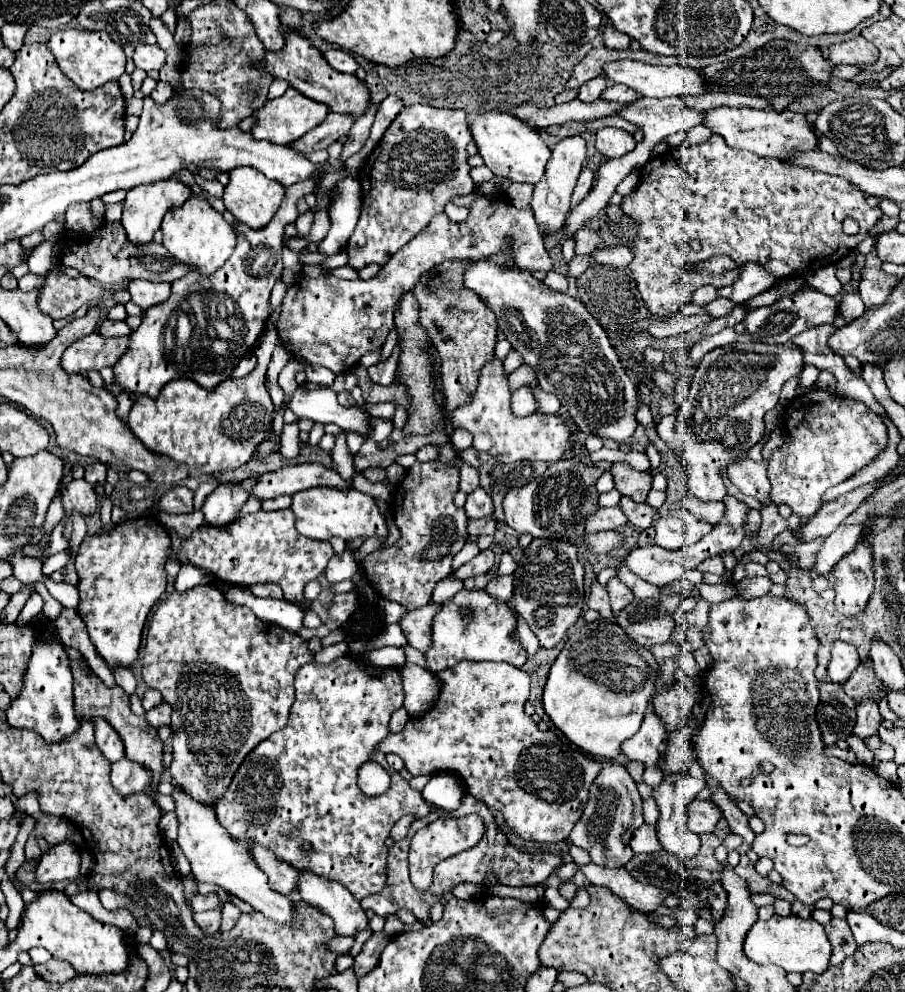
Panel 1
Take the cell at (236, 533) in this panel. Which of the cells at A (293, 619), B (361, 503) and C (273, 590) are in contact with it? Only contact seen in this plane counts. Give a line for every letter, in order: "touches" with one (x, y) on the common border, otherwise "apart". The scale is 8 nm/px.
A: touches (238, 586)
B: touches (300, 532)
C: touches (270, 582)

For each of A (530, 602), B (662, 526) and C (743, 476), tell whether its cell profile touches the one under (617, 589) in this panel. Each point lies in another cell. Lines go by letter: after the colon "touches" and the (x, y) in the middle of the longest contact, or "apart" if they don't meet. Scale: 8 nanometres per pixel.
A: apart
B: apart
C: apart

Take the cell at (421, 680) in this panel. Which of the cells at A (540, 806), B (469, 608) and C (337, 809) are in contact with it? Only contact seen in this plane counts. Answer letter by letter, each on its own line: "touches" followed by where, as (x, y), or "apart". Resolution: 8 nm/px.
A: touches (434, 702)
B: touches (431, 671)
C: touches (402, 685)

